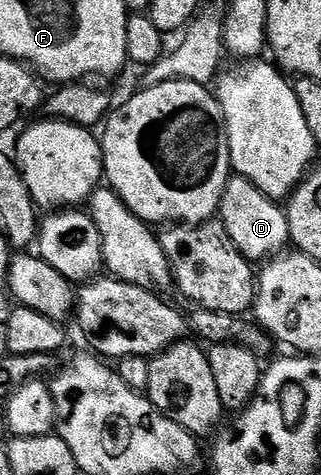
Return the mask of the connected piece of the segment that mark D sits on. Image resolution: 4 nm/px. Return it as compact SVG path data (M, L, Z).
M230 176L225 184L219 220L223 227L227 227L227 235L231 235L235 247L239 247L241 254L251 263L264 262L280 254L290 244L288 212L278 202L263 195L263 191L245 177Z

